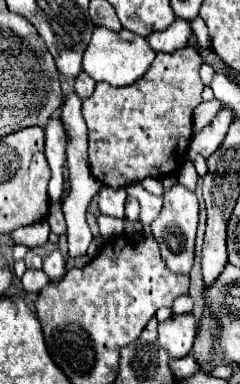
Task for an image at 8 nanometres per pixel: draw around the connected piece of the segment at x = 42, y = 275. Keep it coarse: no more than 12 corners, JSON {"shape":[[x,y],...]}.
{"shape":[[26,270],[22,284],[28,292],[42,292],[50,284],[44,270]]}

